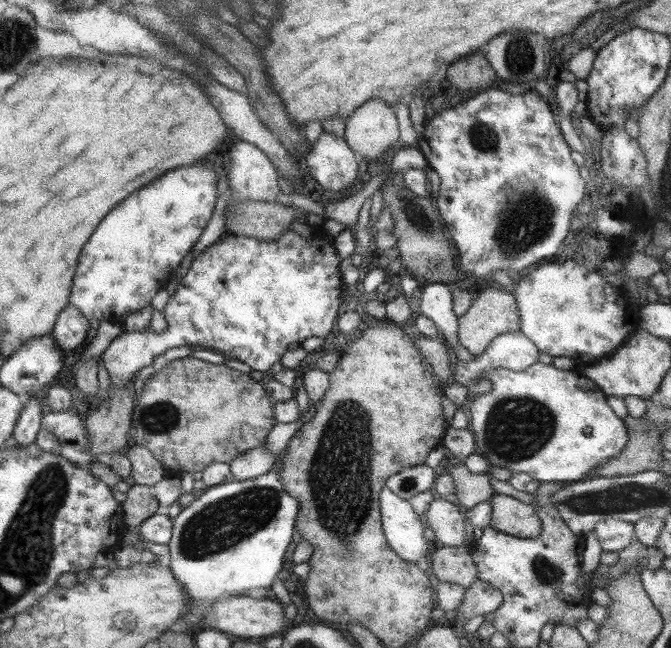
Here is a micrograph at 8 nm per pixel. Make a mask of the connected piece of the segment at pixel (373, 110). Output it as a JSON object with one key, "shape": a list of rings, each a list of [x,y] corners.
{"shape":[[[377,98],[357,107],[344,122],[345,143],[354,153],[362,156],[363,162],[371,162],[371,160],[377,160],[379,156],[384,156],[385,150],[389,150],[389,146],[395,144],[397,138],[399,138],[399,132],[397,132],[394,110]]]}

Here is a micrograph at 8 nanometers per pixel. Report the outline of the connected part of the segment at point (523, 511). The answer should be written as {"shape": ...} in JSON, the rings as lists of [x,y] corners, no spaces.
{"shape":[[[498,493],[492,494],[488,501],[491,503],[491,522],[488,524],[489,528],[497,529],[499,532],[507,533],[514,537],[537,538],[541,534],[542,524],[533,506],[511,496]]]}

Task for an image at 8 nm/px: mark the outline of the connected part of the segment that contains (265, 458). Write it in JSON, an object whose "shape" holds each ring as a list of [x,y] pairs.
{"shape":[[[267,444],[255,446],[238,454],[229,465],[229,479],[235,481],[254,479],[269,471],[277,458],[267,450]]]}

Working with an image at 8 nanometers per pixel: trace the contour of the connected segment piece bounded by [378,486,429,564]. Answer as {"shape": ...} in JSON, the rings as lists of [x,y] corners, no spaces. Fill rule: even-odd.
{"shape":[[[386,486],[378,498],[387,544],[403,560],[411,564],[421,562],[419,558],[423,558],[429,548],[423,538],[423,524],[419,522],[418,513],[411,508],[410,501],[395,496]]]}

